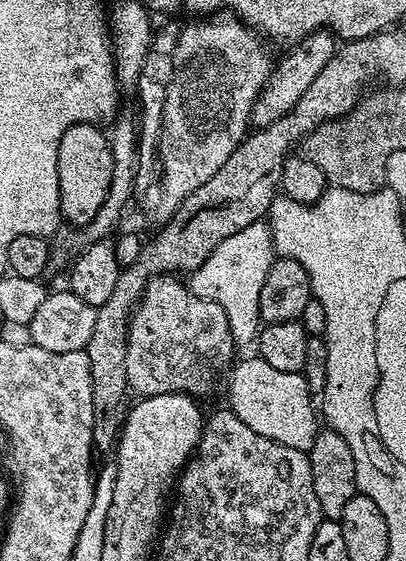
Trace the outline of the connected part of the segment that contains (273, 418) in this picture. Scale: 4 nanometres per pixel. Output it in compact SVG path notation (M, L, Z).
M262 358L254 359L240 359L230 369L231 381L227 384L227 400L231 403L228 404L229 410L237 414L237 418L241 418L245 426L249 426L249 430L257 430L261 438L269 438L293 450L310 453L315 436L321 430L321 424L317 419L316 405L315 408L311 405L313 393L309 390L305 378L298 372L273 370L273 366L269 366L269 362Z

